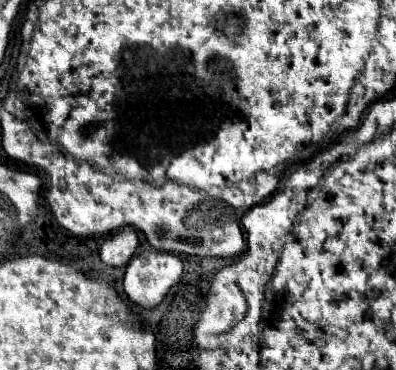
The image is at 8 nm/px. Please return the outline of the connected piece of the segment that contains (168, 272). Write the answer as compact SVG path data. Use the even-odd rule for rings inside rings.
M158 250L136 254L124 274L122 288L130 302L140 308L158 306L168 290L180 280L182 262L178 256Z

